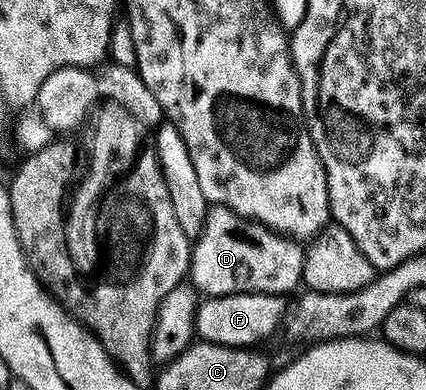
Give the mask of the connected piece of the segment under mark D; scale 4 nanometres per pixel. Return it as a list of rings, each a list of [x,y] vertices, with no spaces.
[[[212,206],[192,247],[188,278],[201,295],[209,298],[227,294],[288,296],[297,289],[296,285],[301,285],[304,252],[305,247],[297,241],[241,218],[230,208]]]

